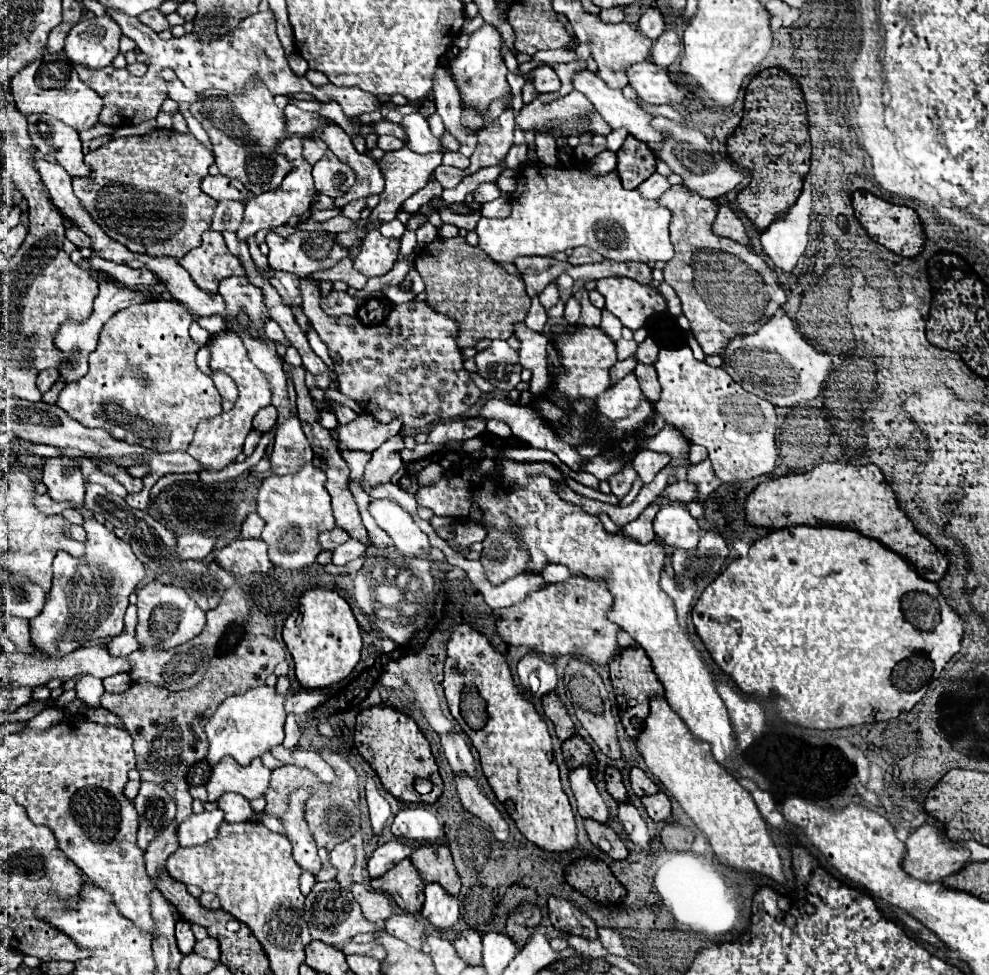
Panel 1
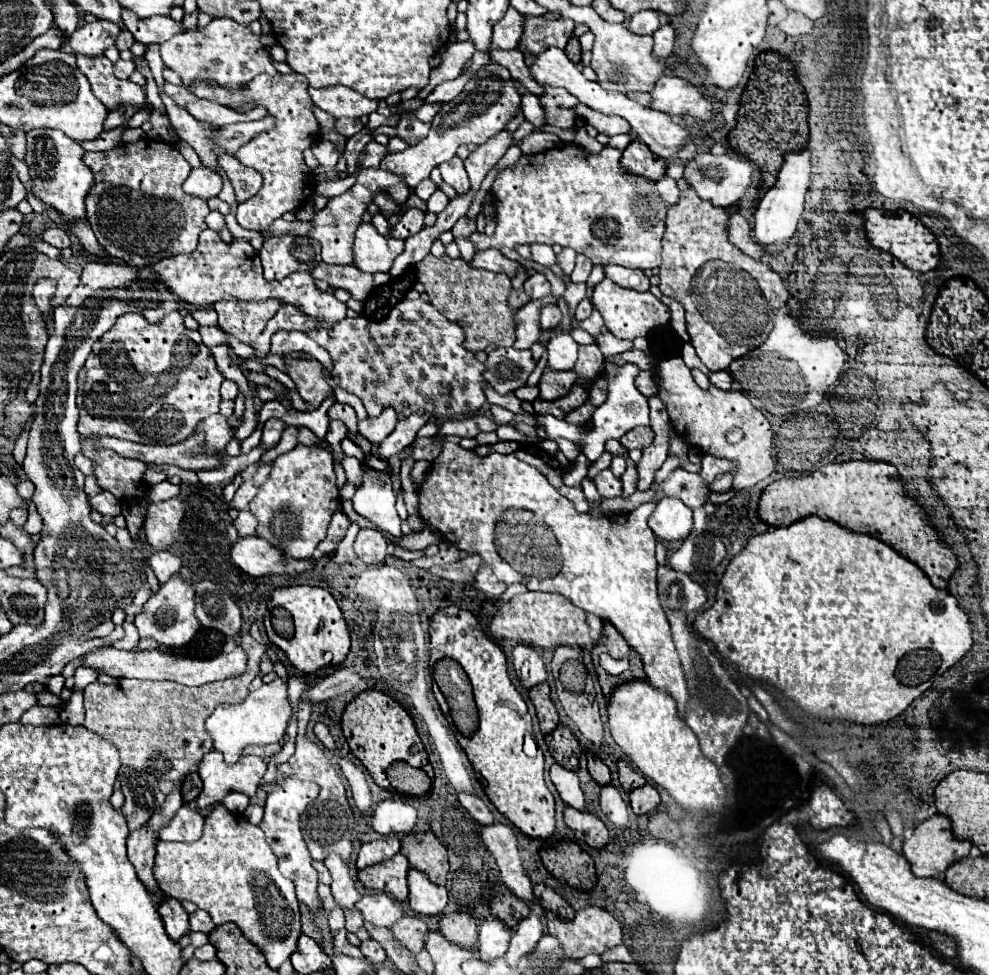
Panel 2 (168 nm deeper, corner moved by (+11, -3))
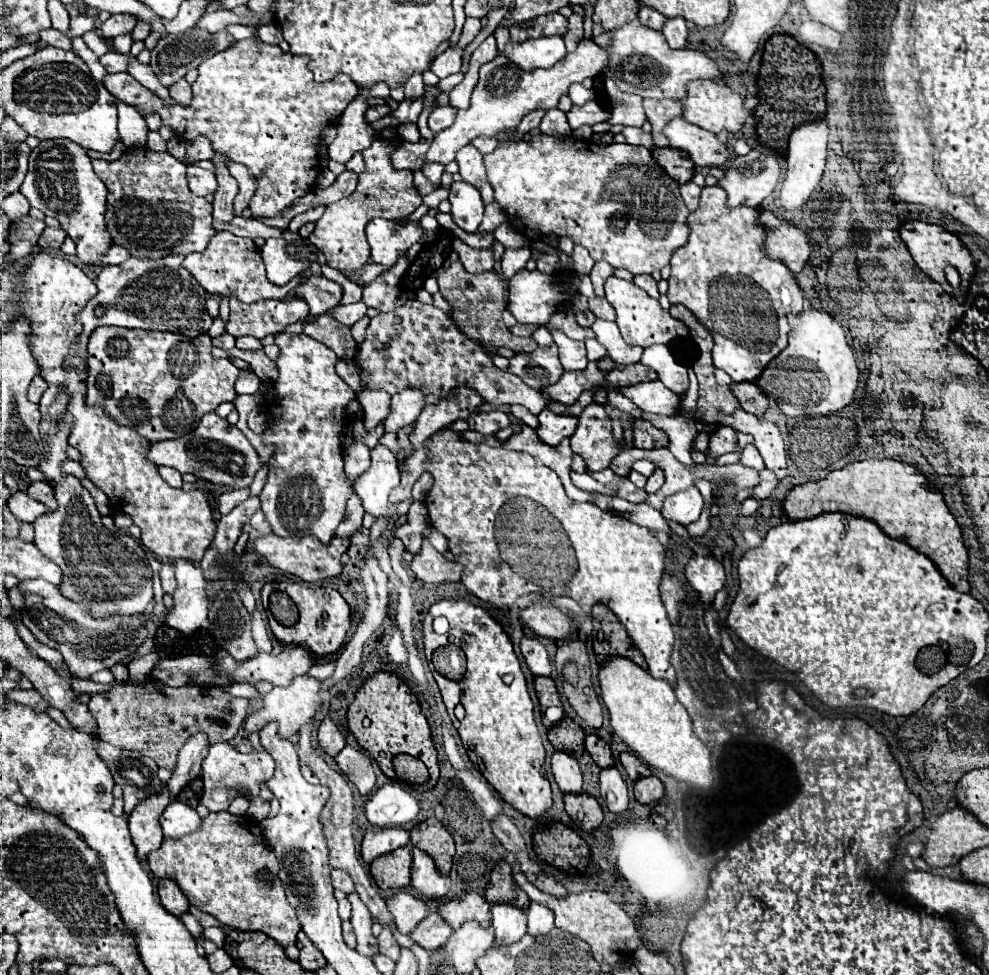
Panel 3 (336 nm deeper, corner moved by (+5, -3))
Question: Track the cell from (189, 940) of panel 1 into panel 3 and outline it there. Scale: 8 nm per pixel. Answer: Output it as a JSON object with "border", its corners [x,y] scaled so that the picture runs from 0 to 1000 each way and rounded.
{"border":[[[173,902],[161,904],[161,920],[163,920],[163,928],[179,941],[183,941],[185,936],[191,934],[191,924],[187,922],[187,918],[179,910],[179,906],[175,906]]]}

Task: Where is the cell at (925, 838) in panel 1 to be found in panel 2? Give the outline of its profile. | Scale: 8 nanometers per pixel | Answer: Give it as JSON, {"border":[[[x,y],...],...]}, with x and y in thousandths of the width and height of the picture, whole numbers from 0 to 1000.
{"border":[[[945,836],[937,842],[933,842],[923,858],[919,858],[915,865],[913,865],[913,877],[917,879],[917,883],[921,885],[921,893],[927,897],[927,899],[949,899],[956,895],[956,891],[978,879],[980,873],[982,873],[984,865],[982,863],[972,863],[964,856],[964,850],[962,850],[962,840],[958,840],[956,836]]]}

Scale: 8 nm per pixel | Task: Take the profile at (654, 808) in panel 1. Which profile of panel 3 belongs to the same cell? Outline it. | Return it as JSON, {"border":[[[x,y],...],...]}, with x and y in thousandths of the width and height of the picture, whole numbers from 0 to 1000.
{"border":[[[662,795],[642,801],[642,819],[644,819],[646,824],[658,826],[658,824],[664,824],[670,815],[672,815],[670,803],[668,803]]]}

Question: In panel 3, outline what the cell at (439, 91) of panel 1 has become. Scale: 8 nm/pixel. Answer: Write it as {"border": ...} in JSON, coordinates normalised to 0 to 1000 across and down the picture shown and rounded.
{"border":[[[486,141],[486,143],[480,143],[478,149],[480,149],[488,159],[492,159],[492,157],[498,157],[498,155],[503,153],[505,143],[492,143],[492,141]]]}

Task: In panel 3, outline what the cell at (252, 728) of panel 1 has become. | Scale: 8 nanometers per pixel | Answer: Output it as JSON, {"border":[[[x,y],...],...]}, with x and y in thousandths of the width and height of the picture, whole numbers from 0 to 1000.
{"border":[[[304,692],[300,696],[296,696],[290,705],[276,705],[268,715],[266,715],[266,725],[260,727],[258,731],[250,733],[248,739],[246,739],[246,750],[248,750],[248,756],[254,754],[254,752],[260,752],[264,750],[264,746],[268,742],[282,742],[282,754],[284,756],[294,756],[298,754],[321,729],[321,719],[323,719],[323,698],[312,694],[312,692]]]}

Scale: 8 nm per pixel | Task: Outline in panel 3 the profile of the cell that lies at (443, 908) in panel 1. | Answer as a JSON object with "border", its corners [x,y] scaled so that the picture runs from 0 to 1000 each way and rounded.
{"border":[[[418,871],[416,910],[432,922],[446,922],[454,916],[456,902],[442,893],[438,881],[434,881],[432,875],[428,875],[426,871]]]}

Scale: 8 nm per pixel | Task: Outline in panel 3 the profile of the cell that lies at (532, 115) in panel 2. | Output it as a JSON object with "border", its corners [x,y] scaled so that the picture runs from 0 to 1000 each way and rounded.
{"border":[[[553,112],[551,120],[545,126],[547,136],[559,138],[559,141],[577,141],[577,130],[573,126],[573,120],[567,112]]]}

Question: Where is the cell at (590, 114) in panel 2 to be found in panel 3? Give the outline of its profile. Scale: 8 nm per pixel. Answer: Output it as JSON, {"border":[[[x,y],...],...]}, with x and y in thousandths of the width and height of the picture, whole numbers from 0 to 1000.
{"border":[[[630,130],[628,136],[632,138],[634,147],[638,147],[638,149],[650,149],[650,151],[654,151],[654,153],[660,153],[658,136],[650,136],[650,134],[644,132],[644,130]]]}

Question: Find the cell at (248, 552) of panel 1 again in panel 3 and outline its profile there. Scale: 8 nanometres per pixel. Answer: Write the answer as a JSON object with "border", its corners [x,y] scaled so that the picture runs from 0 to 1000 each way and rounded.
{"border":[[[270,549],[270,551],[260,551],[256,555],[256,563],[264,573],[268,573],[274,582],[280,582],[288,588],[300,590],[302,594],[310,598],[321,598],[329,592],[339,592],[345,588],[347,577],[345,571],[349,569],[353,561],[353,553],[337,553],[333,559],[327,559],[319,551],[280,551],[280,549]]]}

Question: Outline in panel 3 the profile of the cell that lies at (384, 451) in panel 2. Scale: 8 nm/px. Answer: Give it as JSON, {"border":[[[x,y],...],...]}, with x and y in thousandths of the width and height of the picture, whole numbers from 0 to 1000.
{"border":[[[464,397],[460,401],[460,409],[454,409],[454,411],[448,409],[442,415],[428,417],[426,426],[422,428],[422,432],[418,434],[416,444],[414,444],[416,456],[426,458],[444,440],[456,436],[462,430],[472,430],[478,422],[482,422],[482,417],[486,413],[488,413],[488,409],[482,407],[482,403],[478,399]]]}

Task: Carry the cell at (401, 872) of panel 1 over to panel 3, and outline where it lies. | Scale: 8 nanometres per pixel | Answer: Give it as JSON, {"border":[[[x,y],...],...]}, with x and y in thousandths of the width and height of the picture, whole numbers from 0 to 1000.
{"border":[[[403,869],[399,873],[395,873],[393,877],[385,877],[381,879],[375,889],[373,889],[379,906],[383,912],[391,914],[391,912],[412,912],[416,906],[416,871],[414,869]]]}

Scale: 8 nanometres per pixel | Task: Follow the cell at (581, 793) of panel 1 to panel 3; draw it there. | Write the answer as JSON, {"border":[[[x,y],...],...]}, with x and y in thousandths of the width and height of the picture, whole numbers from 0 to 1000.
{"border":[[[563,770],[557,778],[557,789],[559,789],[561,801],[569,813],[581,813],[581,815],[589,813],[589,809],[587,809],[587,803],[589,803],[587,787],[579,776]]]}

